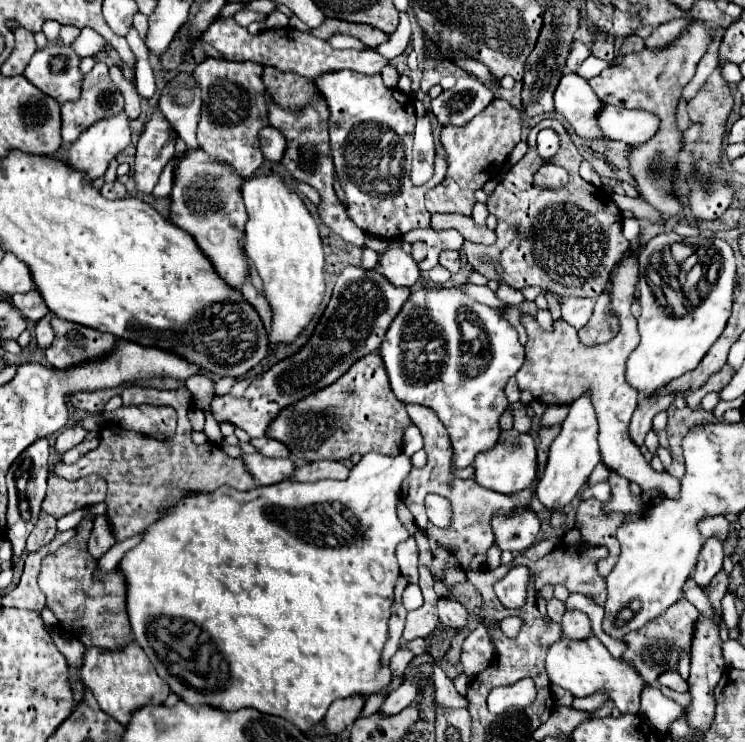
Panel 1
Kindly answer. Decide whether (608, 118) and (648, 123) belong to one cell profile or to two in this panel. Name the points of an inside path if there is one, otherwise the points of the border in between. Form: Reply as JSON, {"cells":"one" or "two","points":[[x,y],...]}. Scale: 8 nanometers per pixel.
{"cells":"one","points":[[628,120]]}

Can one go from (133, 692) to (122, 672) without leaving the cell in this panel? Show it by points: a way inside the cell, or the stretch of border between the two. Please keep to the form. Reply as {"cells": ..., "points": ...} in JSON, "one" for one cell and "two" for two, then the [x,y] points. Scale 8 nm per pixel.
{"cells":"one","points":[[132,681]]}

